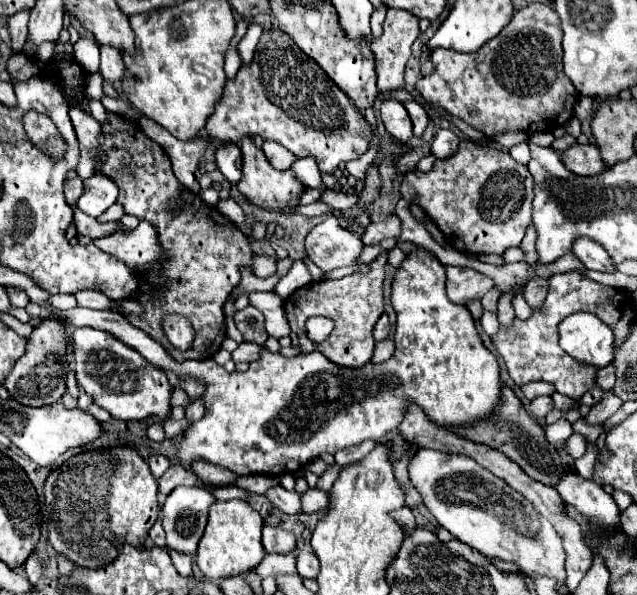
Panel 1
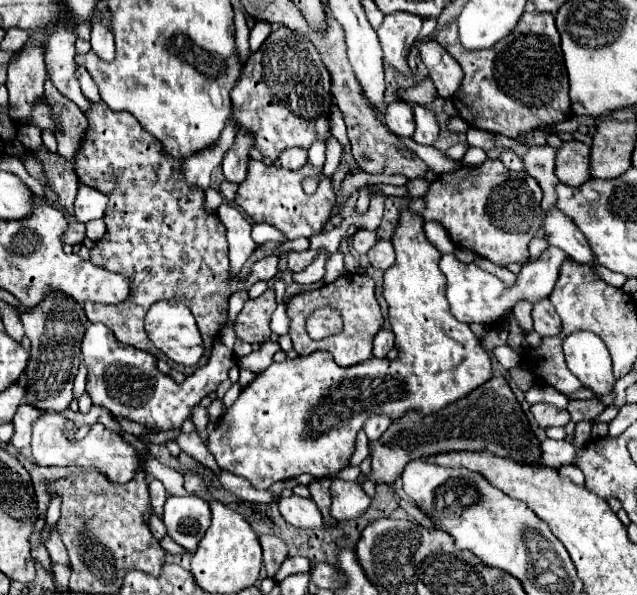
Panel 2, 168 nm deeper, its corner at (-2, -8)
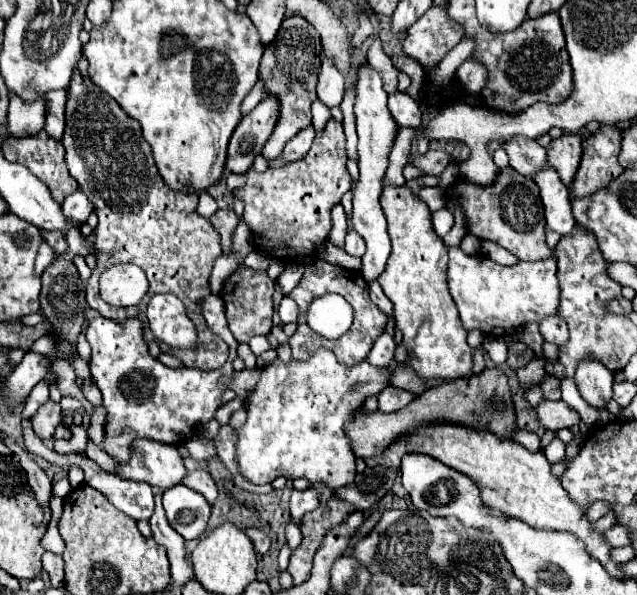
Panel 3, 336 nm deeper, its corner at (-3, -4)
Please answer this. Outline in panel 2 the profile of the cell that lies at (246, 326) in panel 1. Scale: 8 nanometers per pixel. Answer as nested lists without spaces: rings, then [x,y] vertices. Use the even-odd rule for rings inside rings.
[[[268,288],[260,298],[246,300],[236,318],[236,336],[250,344],[264,344],[270,340],[270,316],[276,308],[274,290]]]

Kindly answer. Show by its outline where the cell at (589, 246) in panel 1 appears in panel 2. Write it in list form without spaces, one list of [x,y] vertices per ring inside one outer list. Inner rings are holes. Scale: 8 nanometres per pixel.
[[[556,206],[548,212],[544,228],[546,228],[548,244],[554,244],[560,250],[564,250],[574,262],[578,262],[578,264],[594,264],[596,262],[596,256],[594,256],[592,248],[588,248],[584,234]]]

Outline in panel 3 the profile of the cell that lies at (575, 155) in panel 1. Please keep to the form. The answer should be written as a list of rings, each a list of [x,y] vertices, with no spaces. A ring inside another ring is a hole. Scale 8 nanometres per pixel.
[[[565,134],[547,146],[547,160],[559,172],[563,184],[571,184],[581,162],[581,138]]]

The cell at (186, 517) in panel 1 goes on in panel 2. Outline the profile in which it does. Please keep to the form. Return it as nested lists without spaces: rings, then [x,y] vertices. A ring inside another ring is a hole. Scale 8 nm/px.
[[[170,496],[164,504],[164,524],[176,544],[194,552],[210,526],[210,504],[198,496]]]

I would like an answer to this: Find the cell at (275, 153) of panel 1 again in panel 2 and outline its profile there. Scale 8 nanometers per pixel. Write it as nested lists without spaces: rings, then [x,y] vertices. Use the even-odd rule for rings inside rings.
[[[290,148],[290,150],[284,150],[278,158],[278,164],[282,168],[288,168],[288,170],[300,170],[304,164],[306,164],[306,150],[304,148]]]

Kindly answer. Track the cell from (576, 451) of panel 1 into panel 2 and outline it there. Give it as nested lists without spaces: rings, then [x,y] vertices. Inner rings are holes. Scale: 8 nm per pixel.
[[[546,438],[542,444],[542,464],[550,466],[550,468],[560,468],[560,466],[568,466],[574,464],[576,458],[576,446],[568,440],[550,440]]]

